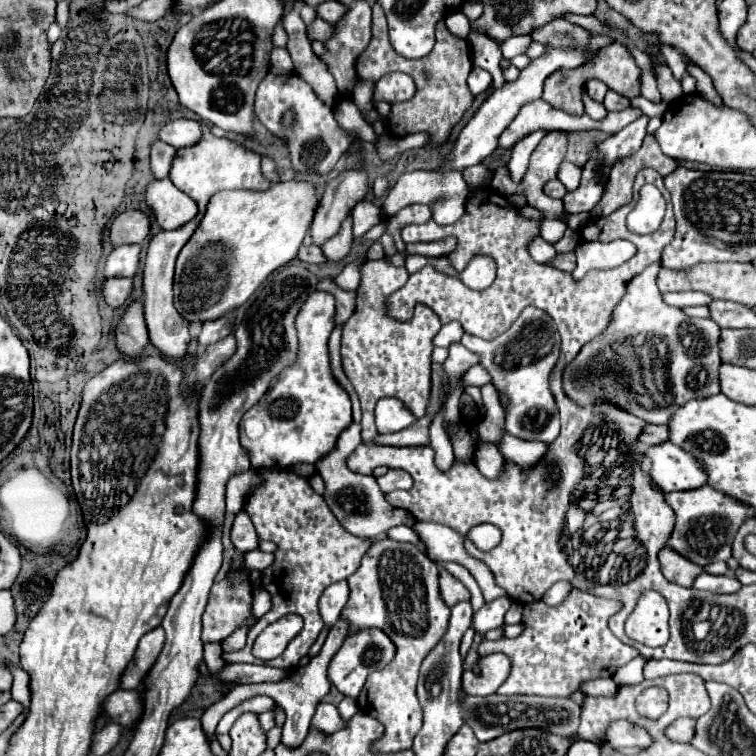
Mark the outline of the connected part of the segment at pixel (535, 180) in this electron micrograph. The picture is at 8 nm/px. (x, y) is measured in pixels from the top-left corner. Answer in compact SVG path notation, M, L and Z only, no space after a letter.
M553 131L553 133L547 133L541 143L535 147L535 151L531 153L531 159L529 159L529 167L523 175L523 179L518 183L512 181L507 166L503 165L499 167L494 175L491 187L494 191L499 192L502 196L508 198L513 194L522 194L527 197L527 203L535 209L539 209L543 213L545 219L561 219L563 217L564 206L563 202L559 202L557 199L549 198L543 193L543 185L549 181L549 179L555 179L557 175L557 169L565 157L565 151L567 151L567 135L565 133L559 133L559 131Z

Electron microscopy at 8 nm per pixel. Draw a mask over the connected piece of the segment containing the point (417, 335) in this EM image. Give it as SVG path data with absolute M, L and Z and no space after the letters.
M385 257L377 261L367 261L361 267L361 285L357 289L355 313L343 327L343 369L361 399L361 427L365 443L369 443L377 435L373 409L377 399L385 395L401 399L417 417L425 415L431 377L431 339L441 329L441 319L427 305L417 305L409 321L397 321L391 315L387 315L387 297L399 291L407 279L407 269L391 265Z

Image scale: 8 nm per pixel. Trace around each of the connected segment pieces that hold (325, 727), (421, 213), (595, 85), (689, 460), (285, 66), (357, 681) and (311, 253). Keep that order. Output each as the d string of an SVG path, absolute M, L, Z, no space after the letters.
M319 703L317 705L311 729L317 729L321 733L335 733L343 727L345 727L345 723L341 721L339 711L337 711L335 705L331 705L331 703Z
M413 204L399 211L397 215L390 217L386 233L395 241L398 252L405 252L405 243L401 239L402 229L410 224L423 224L431 219L431 209L427 205Z
M589 81L587 83L587 93L593 101L603 101L603 97L607 93L607 87L601 81Z
M671 441L649 447L645 455L651 459L651 481L665 493L689 491L707 483L705 471L697 465L695 457L689 457L689 453Z
M273 47L270 54L269 71L275 75L288 75L293 69L293 62L287 49Z
M367 629L367 631L359 631L351 637L345 639L345 643L341 645L339 653L333 657L333 661L329 663L329 669L327 669L327 677L329 681L347 697L353 697L357 699L361 689L363 689L363 683L367 679L367 675L371 671L377 671L377 669L383 669L395 655L395 647L391 643L391 639L379 631L379 629Z
M311 244L310 246L301 246L298 251L298 259L311 264L321 264L327 262L320 247Z

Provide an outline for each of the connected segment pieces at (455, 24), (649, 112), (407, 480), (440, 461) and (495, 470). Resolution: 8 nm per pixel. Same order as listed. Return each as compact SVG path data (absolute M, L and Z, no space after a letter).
M453 13L451 17L447 17L447 19L445 19L445 25L447 25L447 29L449 29L453 35L463 37L463 39L467 37L469 27L471 27L469 19L467 19L463 13Z
M640 95L631 100L631 106L641 109L648 117L655 117L662 116L666 111L668 104L663 100L659 101L659 103L653 103Z
M387 471L385 475L377 477L377 483L381 487L383 493L389 493L389 491L395 491L395 489L411 489L413 487L413 479L409 477L409 473L405 471Z
M435 413L431 427L429 427L429 437L431 437L431 447L435 449L435 463L439 465L441 471L447 471L455 459L451 441L443 429L443 413Z
M481 443L473 453L473 461L485 477L495 479L502 472L504 458L499 453L496 445Z

